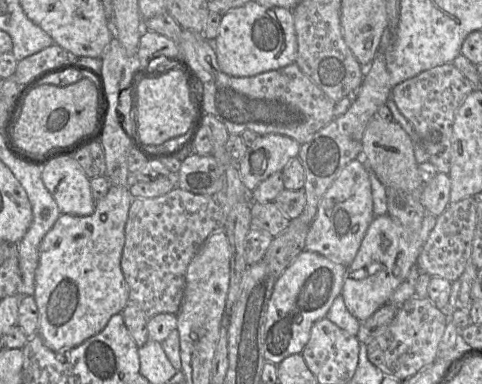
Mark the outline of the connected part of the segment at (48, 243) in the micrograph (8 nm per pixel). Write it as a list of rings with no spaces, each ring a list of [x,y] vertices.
[[[111,185],[107,194],[95,203],[95,210],[89,216],[75,216],[62,214],[56,220],[53,227],[44,236],[39,247],[38,266],[35,271],[35,290],[33,297],[38,308],[38,333],[44,345],[54,352],[65,352],[83,343],[90,337],[100,333],[107,325],[109,319],[117,313],[121,313],[129,301],[129,287],[121,269],[121,257],[125,244],[125,225],[133,197],[129,193],[128,186]]]

